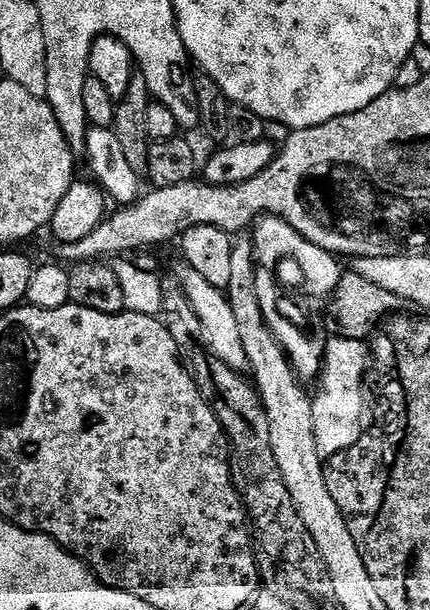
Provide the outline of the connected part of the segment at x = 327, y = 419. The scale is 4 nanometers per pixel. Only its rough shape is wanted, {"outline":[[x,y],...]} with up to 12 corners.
{"outline":[[326,341],[314,393],[320,457],[356,444],[369,348]]}

